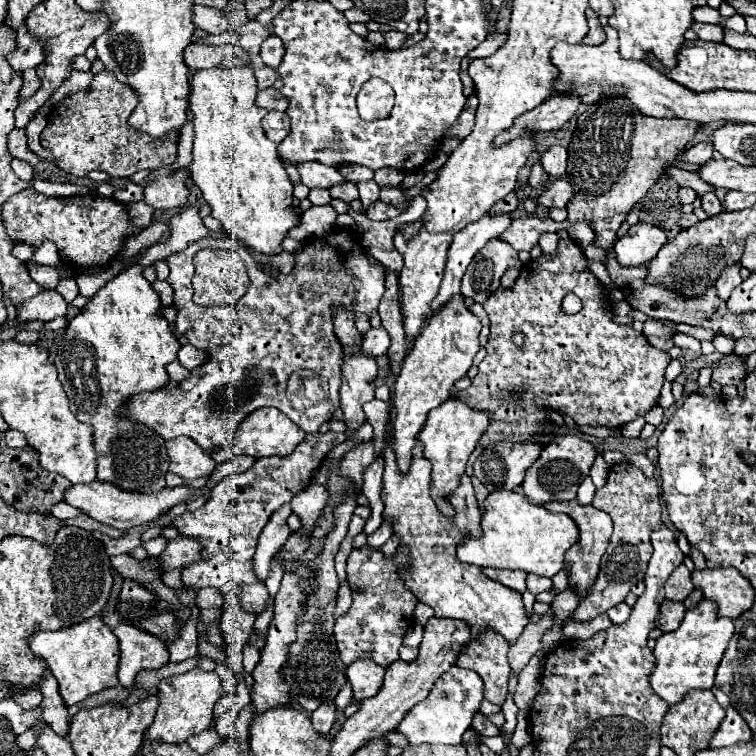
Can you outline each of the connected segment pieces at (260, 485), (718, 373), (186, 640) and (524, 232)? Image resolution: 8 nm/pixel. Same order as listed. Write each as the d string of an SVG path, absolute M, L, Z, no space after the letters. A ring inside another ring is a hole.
M316 433L306 435L306 439L294 449L294 453L286 457L266 457L258 459L248 471L230 475L222 479L212 489L212 499L208 499L198 511L176 517L172 525L178 527L182 535L196 537L204 543L202 561L190 565L182 571L182 583L186 587L216 587L224 595L238 595L242 599L242 607L252 613L260 613L266 607L268 591L264 583L260 583L252 571L242 571L242 565L252 565L252 555L256 551L256 541L270 517L292 501L292 497L306 489L314 481L314 471L320 467L338 441L342 443L344 433ZM256 605L256 609L252 609Z
M740 355L740 359L734 365L714 369L712 381L720 383L720 385L738 385L744 379L744 375L746 375L744 363L746 363L746 355Z
M196 607L186 624L180 629L178 637L168 645L170 659L174 663L178 663L182 659L188 659L188 657L194 657L198 653L198 631L196 631L196 624L199 612L200 609Z
M514 217L510 231L500 235L502 241L508 241L516 251L532 251L532 247L538 245L540 233L532 229L532 217Z

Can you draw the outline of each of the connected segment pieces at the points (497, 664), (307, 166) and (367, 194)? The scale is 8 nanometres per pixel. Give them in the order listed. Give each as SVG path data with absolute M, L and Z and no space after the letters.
M484 633L484 637L470 639L470 645L458 655L456 665L474 669L484 681L484 697L502 705L508 693L508 641L500 633Z
M304 161L304 165L296 165L298 173L300 173L300 181L306 187L332 187L338 183L344 183L346 179L332 167L328 165L320 165L318 161Z
M372 179L372 181L362 181L362 183L358 183L358 189L360 189L360 193L362 193L362 205L364 207L359 214L365 215L368 205L380 199L380 187L378 187L376 181Z

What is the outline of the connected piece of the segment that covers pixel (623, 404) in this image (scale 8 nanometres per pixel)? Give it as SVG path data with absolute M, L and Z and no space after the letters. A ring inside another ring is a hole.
M560 239L556 257L540 255L538 259L530 259L530 261L522 267L520 277L516 279L516 283L514 283L512 289L502 289L502 287L500 287L496 293L492 293L492 297L488 297L488 301L484 301L484 311L488 313L490 323L492 323L492 331L490 331L490 337L488 337L488 343L486 343L486 357L484 357L482 363L478 365L478 375L472 379L472 385L470 385L466 391L458 393L458 399L464 399L470 407L482 409L482 411L490 413L488 429L486 429L486 433L482 435L482 441L480 441L482 447L494 445L494 443L500 443L500 441L540 441L540 443L546 445L546 443L550 441L550 437L534 437L536 433L548 431L548 429L542 429L542 421L548 421L548 415L546 415L546 411L544 411L546 407L548 407L548 409L554 409L554 411L558 411L558 413L570 415L572 419L576 419L576 425L580 425L580 427L582 427L582 425L622 427L622 425L630 423L638 413L644 415L650 407L654 407L654 405L658 403L658 395L660 395L660 389L662 389L662 383L664 383L664 371L666 371L666 367L668 367L668 363L670 363L668 353L666 353L666 351L660 351L660 349L656 349L656 347L652 347L652 345L646 341L646 337L644 337L642 333L634 331L632 327L620 327L620 325L612 323L612 317L614 317L612 307L606 305L606 303L600 303L600 283L598 283L598 279L590 273L584 253L582 253L582 249L580 249L574 241L570 241L570 239ZM568 291L576 293L576 295L582 299L582 305L584 305L584 307L582 307L582 311L580 311L578 315L566 315L566 313L562 311L562 307L560 307L560 301L562 301L562 297L564 297ZM514 331L522 331L522 333L526 335L526 341L524 341L522 347L516 347L516 345L512 343L512 333L514 333Z

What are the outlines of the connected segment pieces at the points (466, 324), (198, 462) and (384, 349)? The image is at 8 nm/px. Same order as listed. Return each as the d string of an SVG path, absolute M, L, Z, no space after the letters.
M464 295L452 297L440 313L434 313L428 319L428 325L420 331L420 335L414 341L414 349L404 357L402 371L394 381L392 387L392 405L396 409L396 421L394 421L394 451L398 457L400 471L408 471L414 439L420 433L426 415L430 409L440 405L452 395L454 383L466 375L466 371L472 365L472 357L478 353L480 333L480 321L470 309L464 305Z
M190 437L166 441L166 453L170 457L170 471L180 475L184 481L208 477L216 467L216 461L212 461Z
M384 327L370 329L362 339L362 353L368 357L380 357L386 355L390 347L390 337Z

